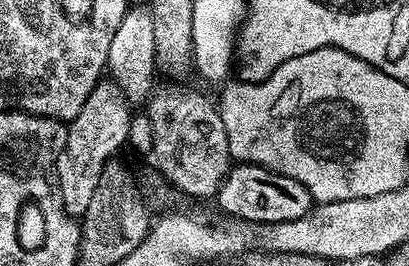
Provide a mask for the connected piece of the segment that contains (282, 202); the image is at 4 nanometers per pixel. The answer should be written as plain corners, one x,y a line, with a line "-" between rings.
236,164
229,169
228,175
222,180
220,191
214,196
225,210
229,219
241,218
246,222
285,222
298,220
311,210
314,200
310,192
298,180
290,180
290,176
276,174
261,166

